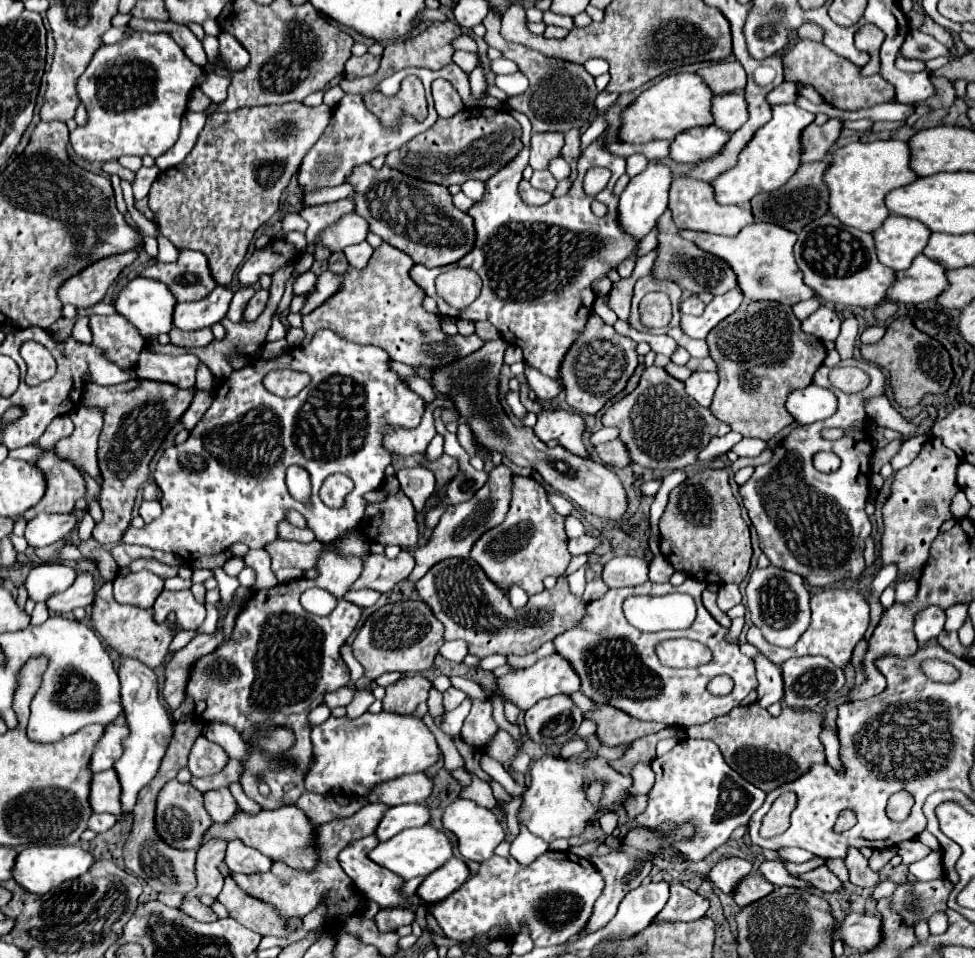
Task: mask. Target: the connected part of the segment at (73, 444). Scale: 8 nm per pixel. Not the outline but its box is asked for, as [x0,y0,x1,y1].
[56,403,104,481]

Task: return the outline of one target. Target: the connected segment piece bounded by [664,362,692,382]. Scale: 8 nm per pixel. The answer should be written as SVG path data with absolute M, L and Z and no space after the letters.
M672 362L668 363L664 369L666 372L679 381L685 381L692 374L686 366L679 366Z

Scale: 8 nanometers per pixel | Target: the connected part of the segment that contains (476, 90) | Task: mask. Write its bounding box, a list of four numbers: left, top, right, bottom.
[470,65,486,97]

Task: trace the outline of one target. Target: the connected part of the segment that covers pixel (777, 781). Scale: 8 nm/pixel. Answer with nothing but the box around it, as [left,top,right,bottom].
[686,703,826,793]

